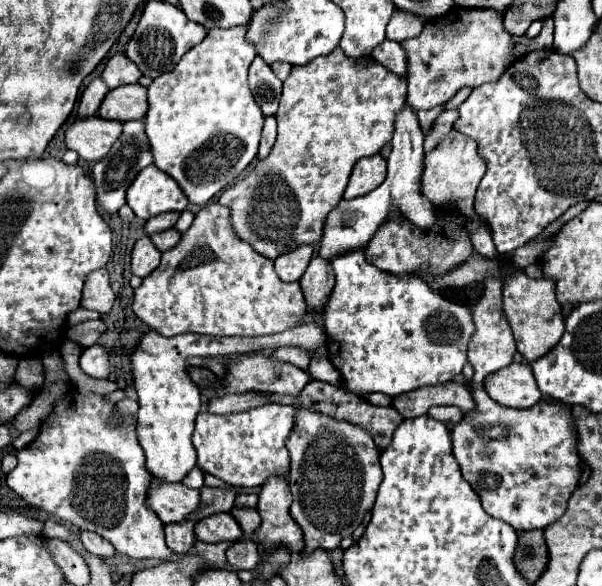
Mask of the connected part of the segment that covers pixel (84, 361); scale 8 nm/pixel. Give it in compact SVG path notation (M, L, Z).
M94 344L83 349L79 360L80 367L90 376L106 378L108 372L110 372L110 355L109 349L102 345Z

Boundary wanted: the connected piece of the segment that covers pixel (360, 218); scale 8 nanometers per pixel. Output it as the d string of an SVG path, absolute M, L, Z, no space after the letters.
M406 106L404 112L400 112L400 116L396 118L396 130L394 130L394 138L392 138L392 154L388 156L386 180L376 190L372 190L364 196L358 196L354 200L340 200L340 204L336 204L336 208L332 208L332 212L326 216L318 254L330 262L346 252L364 248L372 240L376 230L394 212L400 212L416 226L422 226L422 228L430 226L436 220L436 216L434 216L434 204L428 202L420 190L422 172L424 172L424 134L418 126L416 112L410 106Z

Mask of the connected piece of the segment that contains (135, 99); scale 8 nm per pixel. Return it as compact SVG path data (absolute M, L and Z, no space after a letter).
M124 84L118 88L112 88L100 108L98 116L108 118L108 120L140 120L148 112L148 102L146 102L146 88L140 84Z

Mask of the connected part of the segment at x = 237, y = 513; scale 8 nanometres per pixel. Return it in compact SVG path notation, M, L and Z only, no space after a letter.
M232 508L230 514L238 520L242 532L246 536L254 536L254 532L260 528L262 520L260 520L260 514L254 508Z

